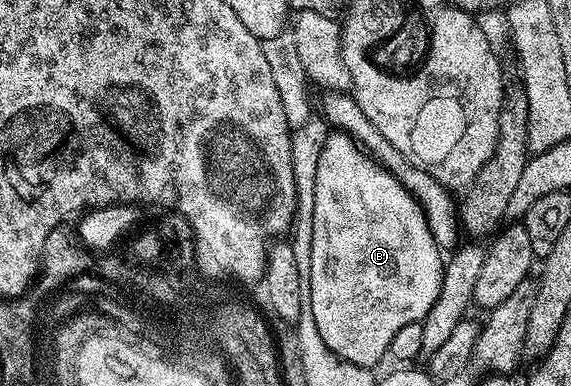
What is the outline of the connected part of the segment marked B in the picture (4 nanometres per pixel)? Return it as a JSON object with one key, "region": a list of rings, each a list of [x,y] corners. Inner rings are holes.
{"region":[[[333,131],[328,134],[323,151],[320,152],[319,165],[316,168],[315,174],[315,207],[314,207],[314,235],[312,236],[311,244],[311,315],[315,315],[315,327],[319,327],[319,337],[323,339],[323,343],[327,343],[327,347],[337,357],[342,357],[347,363],[355,363],[359,367],[367,370],[372,370],[373,365],[377,365],[381,360],[386,360],[389,348],[391,347],[391,338],[403,327],[407,327],[407,323],[415,323],[416,321],[422,322],[427,315],[427,311],[431,311],[431,307],[441,297],[441,270],[443,268],[443,253],[442,250],[437,248],[435,239],[431,235],[431,227],[427,227],[427,219],[421,211],[421,202],[416,201],[407,190],[403,187],[403,183],[399,183],[397,177],[393,177],[389,172],[381,166],[378,161],[373,160],[360,145],[357,144],[353,138],[347,136],[346,133],[340,131]]]}

